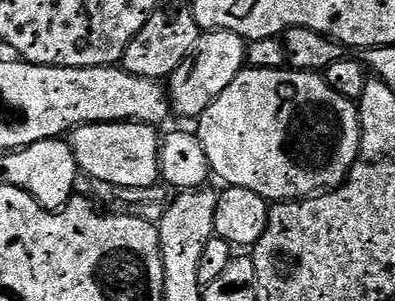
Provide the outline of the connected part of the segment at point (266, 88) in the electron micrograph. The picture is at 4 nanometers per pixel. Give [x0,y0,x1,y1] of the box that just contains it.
[196,68,362,203]

